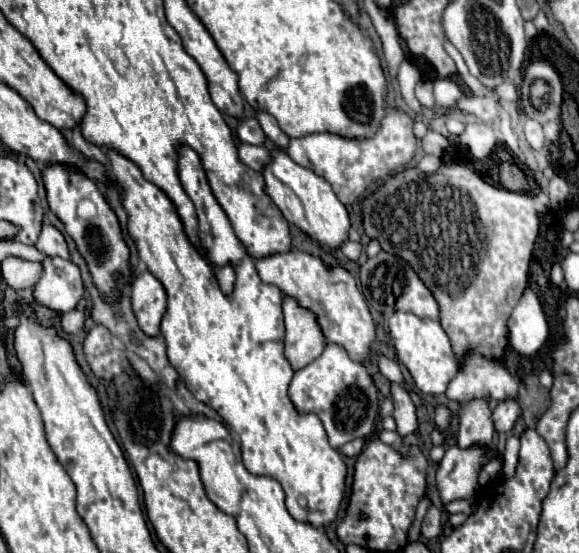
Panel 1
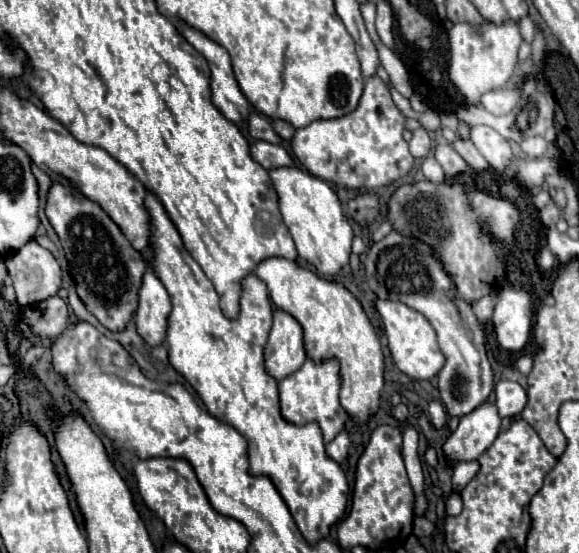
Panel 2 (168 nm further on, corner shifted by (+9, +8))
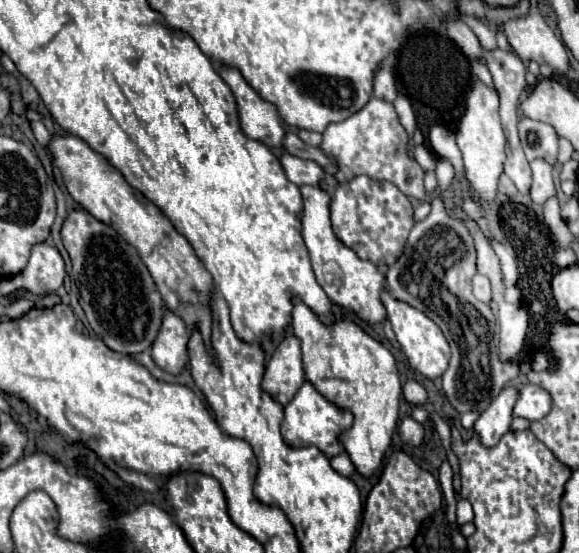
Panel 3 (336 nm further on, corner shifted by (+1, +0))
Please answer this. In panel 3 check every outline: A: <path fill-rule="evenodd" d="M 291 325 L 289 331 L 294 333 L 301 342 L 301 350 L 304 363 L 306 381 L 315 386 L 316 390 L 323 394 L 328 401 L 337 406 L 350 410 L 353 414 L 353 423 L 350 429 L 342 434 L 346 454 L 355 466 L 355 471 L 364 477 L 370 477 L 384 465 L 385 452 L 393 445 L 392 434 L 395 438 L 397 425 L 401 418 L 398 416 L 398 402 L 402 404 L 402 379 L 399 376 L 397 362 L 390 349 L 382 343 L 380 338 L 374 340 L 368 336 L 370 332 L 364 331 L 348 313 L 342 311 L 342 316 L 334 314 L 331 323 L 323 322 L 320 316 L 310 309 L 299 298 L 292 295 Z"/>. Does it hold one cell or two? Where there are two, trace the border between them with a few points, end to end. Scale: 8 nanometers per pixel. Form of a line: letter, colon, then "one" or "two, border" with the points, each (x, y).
A: one

